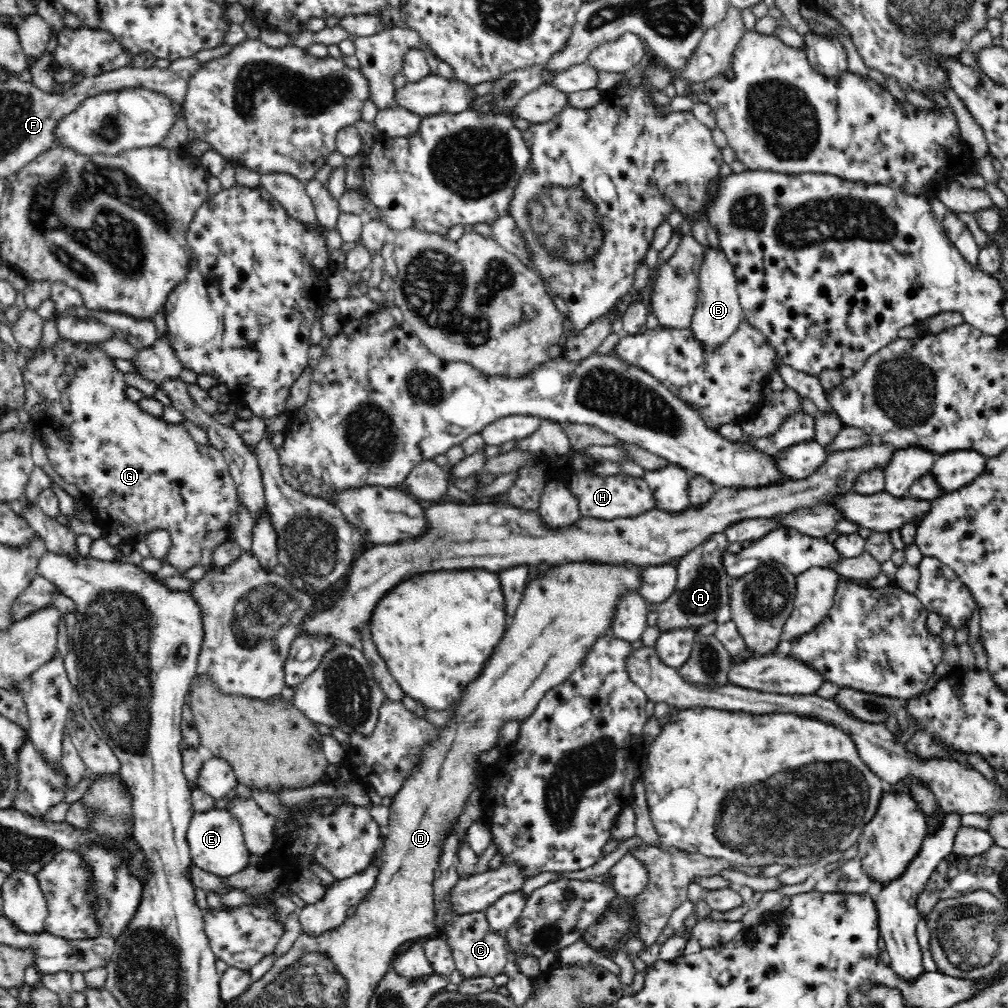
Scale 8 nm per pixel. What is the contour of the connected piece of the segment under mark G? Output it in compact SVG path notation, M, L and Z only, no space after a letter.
M58 338L56 344L43 350L37 357L28 359L23 371L25 378L25 410L31 418L32 426L42 436L42 444L45 454L49 459L54 471L69 484L75 484L82 494L83 504L94 514L96 524L102 529L109 529L118 534L123 543L136 543L143 540L145 534L154 530L166 530L170 533L171 546L166 554L166 563L174 568L186 570L192 566L208 566L215 568L213 562L214 552L226 542L234 541L234 526L238 524L238 500L237 488L229 469L229 464L225 461L224 455L212 445L202 445L196 443L188 432L188 429L180 423L167 423L163 418L157 418L142 411L135 402L128 401L124 397L124 388L127 384L124 381L124 374L114 365L113 358L106 355L104 351L98 349L96 345L90 343L76 343L68 339Z

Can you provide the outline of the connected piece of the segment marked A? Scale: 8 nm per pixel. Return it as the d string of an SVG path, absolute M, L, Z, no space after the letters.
M724 532L712 534L686 556L676 560L677 584L674 592L664 602L657 603L657 627L660 632L671 629L701 628L716 620L720 608L728 606L730 595L727 575L722 570L721 555L729 543Z

